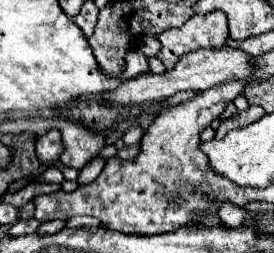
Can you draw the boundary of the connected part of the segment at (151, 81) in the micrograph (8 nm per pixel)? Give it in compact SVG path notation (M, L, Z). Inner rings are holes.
M229 45L213 47L213 49L199 49L199 51L183 55L183 59L179 59L179 63L169 73L163 73L163 75L149 73L149 75L139 75L135 79L127 79L117 91L113 91L111 95L103 95L103 99L111 101L111 103L117 101L117 103L123 103L123 105L161 101L161 99L175 95L177 91L185 91L185 89L205 91L205 89L211 89L215 85L223 85L223 83L229 83L229 81L249 79L249 77L255 75L255 71L257 71L255 57L241 51L241 49L235 49L235 47L229 47Z

